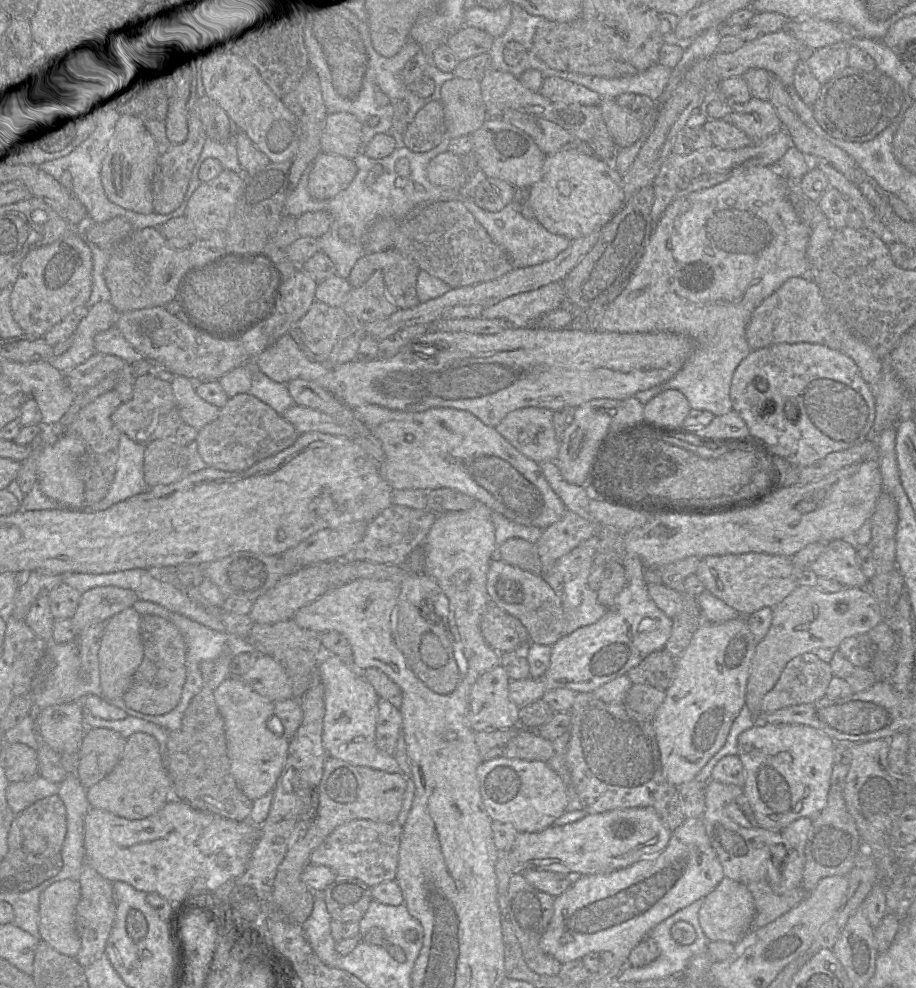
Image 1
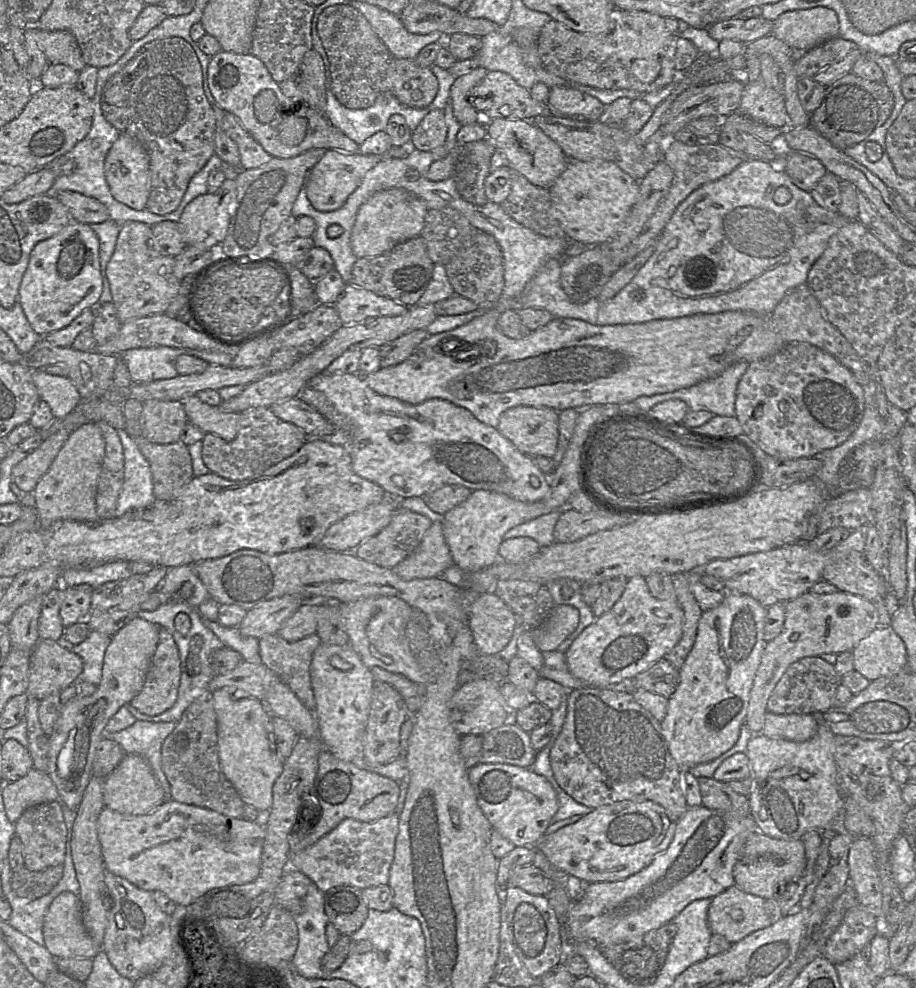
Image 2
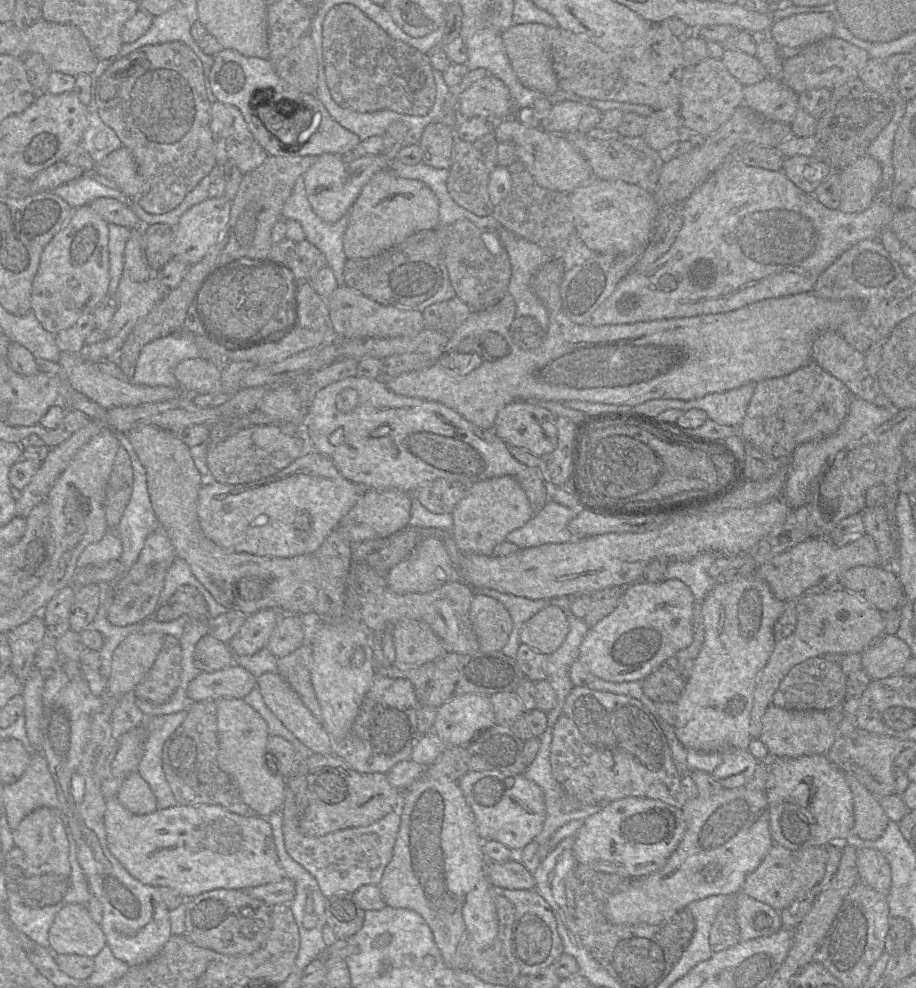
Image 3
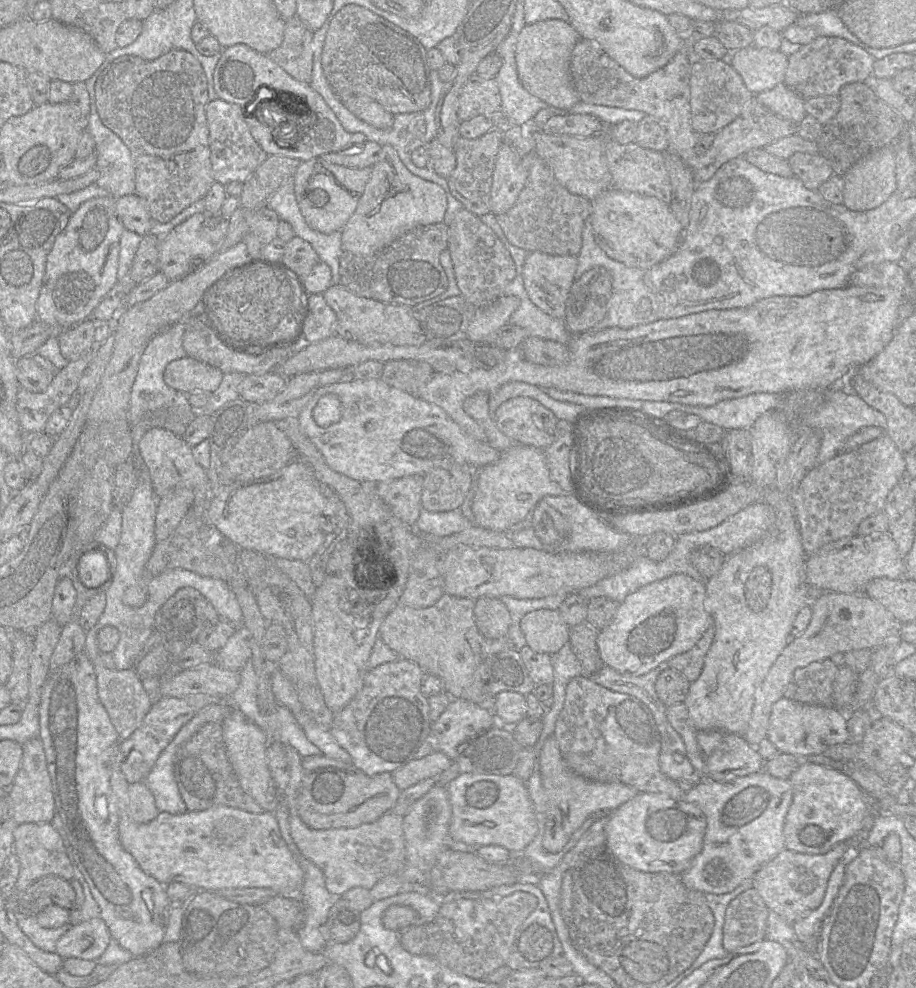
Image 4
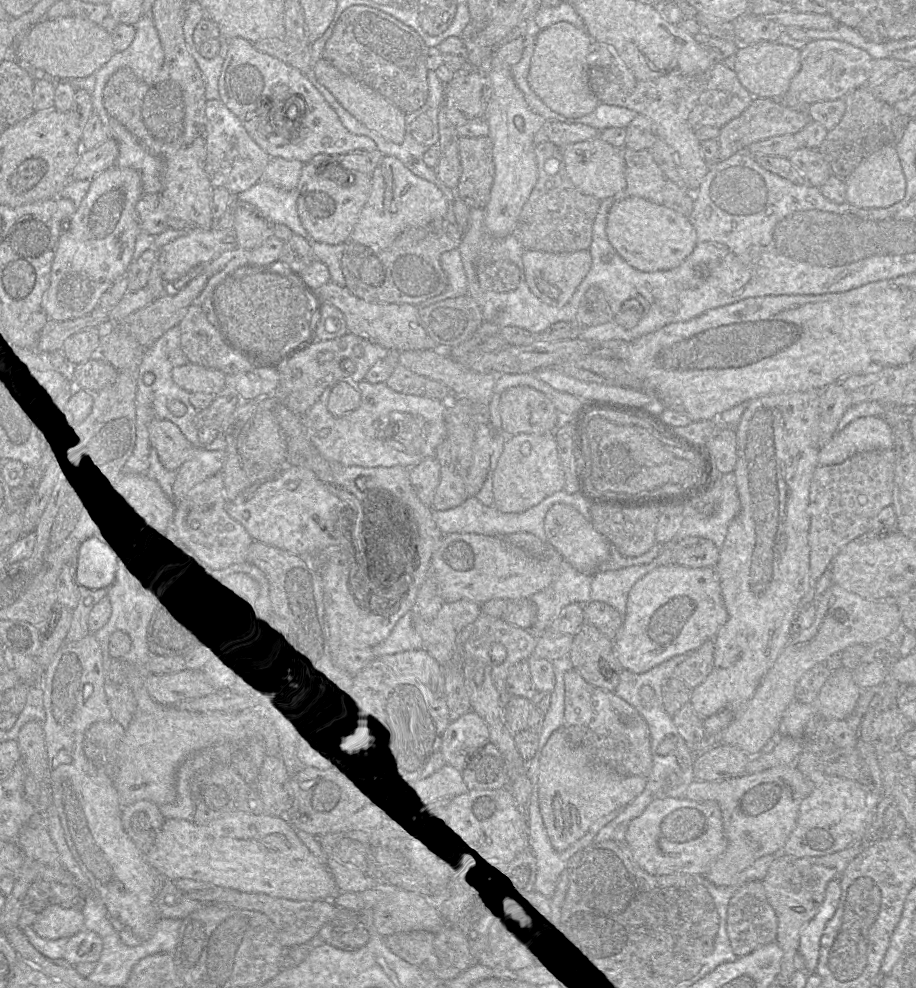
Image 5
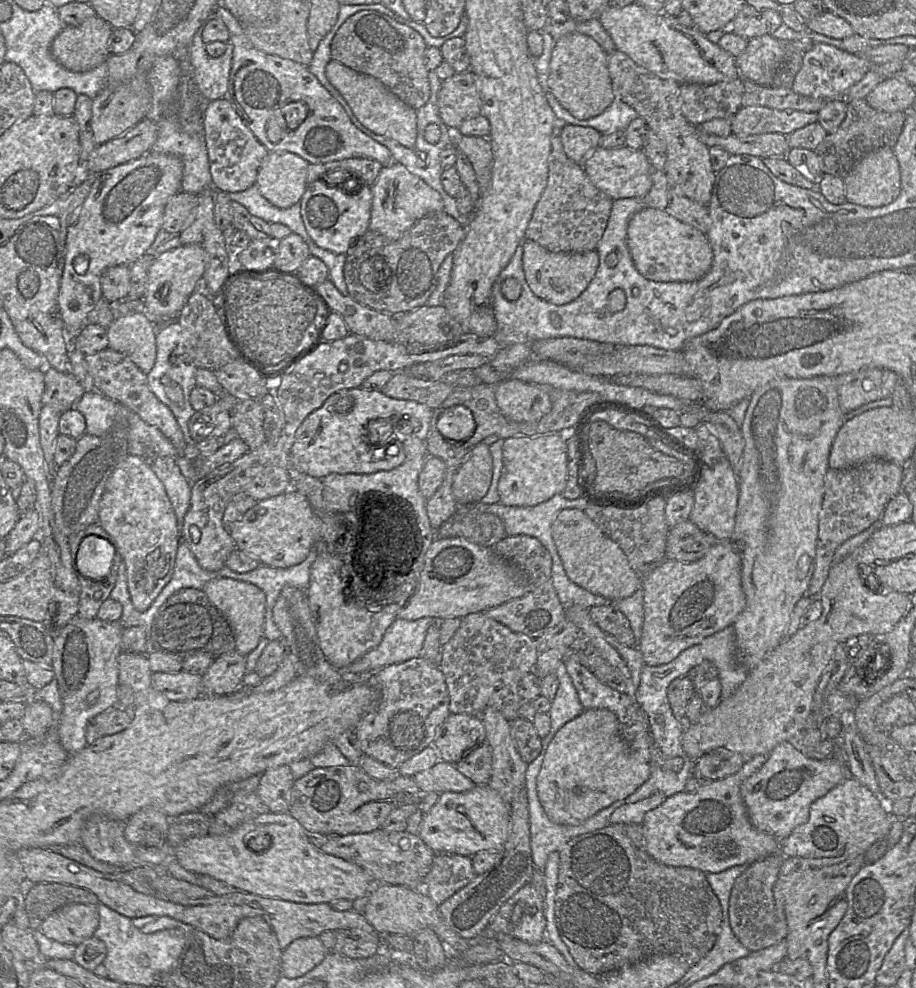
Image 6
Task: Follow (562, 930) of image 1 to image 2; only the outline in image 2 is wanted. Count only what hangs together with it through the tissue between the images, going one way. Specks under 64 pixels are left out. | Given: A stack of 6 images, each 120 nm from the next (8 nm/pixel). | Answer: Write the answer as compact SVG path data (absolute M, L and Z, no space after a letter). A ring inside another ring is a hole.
M702 805L688 808L676 823L674 837L668 848L641 871L615 882L589 883L582 897L572 901L562 925L566 952L572 941L594 940L597 944L619 944L641 936L670 922L689 903L697 899L712 899L735 885L733 868L748 838L758 831L750 815L732 811L708 809Z

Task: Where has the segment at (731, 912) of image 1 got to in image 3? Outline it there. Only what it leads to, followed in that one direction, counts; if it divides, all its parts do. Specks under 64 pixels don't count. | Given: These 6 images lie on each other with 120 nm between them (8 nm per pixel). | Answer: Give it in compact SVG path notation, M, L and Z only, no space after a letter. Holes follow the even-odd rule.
M739 892L734 897L741 941L766 937L780 930L780 912L770 905Z

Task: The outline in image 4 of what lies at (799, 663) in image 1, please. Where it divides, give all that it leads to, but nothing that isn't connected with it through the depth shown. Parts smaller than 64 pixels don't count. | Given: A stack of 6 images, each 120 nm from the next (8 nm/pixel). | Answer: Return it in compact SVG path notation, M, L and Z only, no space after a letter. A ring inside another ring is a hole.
M830 658L795 670L784 697L808 705L833 706L833 682L839 667Z

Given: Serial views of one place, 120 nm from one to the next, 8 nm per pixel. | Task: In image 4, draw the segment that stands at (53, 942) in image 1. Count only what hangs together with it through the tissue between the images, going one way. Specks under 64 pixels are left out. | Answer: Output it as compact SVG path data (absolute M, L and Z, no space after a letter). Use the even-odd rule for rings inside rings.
M99 918L81 922L68 930L56 943L56 954L63 959L97 959L104 953L111 934L105 922Z

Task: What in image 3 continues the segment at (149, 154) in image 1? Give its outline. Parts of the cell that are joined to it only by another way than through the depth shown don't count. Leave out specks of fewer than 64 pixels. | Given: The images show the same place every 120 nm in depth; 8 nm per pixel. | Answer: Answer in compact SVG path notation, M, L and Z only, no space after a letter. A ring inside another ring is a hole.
M124 146L112 151L101 162L96 163L93 172L85 173L98 174L113 181L116 184L117 189L130 199L137 199L141 193L141 178L137 171L134 158L131 152Z

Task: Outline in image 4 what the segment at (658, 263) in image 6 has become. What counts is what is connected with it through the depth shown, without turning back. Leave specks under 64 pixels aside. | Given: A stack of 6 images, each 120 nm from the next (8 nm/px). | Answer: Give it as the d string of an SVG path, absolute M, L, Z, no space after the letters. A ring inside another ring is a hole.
M613 187L603 191L592 200L589 215L596 244L613 260L629 267L647 269L656 265L678 249L684 229L661 200Z

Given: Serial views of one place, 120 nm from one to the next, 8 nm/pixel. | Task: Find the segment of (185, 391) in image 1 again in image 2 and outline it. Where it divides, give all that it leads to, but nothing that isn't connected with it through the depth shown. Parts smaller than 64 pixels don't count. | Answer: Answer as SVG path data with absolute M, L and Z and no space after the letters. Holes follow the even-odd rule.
M196 395L187 396L181 402L188 423L204 433L216 434L227 442L234 440L238 432L240 413L224 413L218 407L202 402Z

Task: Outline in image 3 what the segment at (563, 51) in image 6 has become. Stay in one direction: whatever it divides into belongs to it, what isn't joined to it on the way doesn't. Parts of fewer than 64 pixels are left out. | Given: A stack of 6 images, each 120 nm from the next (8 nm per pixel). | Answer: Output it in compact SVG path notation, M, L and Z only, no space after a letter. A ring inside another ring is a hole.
M526 23L513 25L501 33L510 63L519 81L526 88L544 95L551 95L559 90L550 55L549 29L540 23Z

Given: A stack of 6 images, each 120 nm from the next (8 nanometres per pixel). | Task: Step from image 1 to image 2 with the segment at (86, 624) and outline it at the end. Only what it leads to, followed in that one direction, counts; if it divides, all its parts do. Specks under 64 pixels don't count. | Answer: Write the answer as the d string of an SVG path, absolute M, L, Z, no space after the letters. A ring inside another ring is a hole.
M156 566L146 574L132 574L127 579L99 586L92 594L91 613L105 612L122 603L144 602L162 582L168 570L166 567Z

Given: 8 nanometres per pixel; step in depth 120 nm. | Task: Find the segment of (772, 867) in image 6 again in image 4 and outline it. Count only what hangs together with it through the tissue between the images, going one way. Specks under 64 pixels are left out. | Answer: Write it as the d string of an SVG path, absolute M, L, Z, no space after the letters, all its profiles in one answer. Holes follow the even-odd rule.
M753 887L735 897L725 911L725 950L733 952L765 939L769 912L764 899Z

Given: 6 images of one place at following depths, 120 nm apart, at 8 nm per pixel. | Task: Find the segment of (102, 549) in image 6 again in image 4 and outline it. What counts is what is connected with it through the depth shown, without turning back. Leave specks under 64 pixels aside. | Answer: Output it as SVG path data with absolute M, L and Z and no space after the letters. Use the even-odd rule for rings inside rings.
M97 550L83 553L78 559L77 570L80 581L87 588L98 588L112 577L107 558Z

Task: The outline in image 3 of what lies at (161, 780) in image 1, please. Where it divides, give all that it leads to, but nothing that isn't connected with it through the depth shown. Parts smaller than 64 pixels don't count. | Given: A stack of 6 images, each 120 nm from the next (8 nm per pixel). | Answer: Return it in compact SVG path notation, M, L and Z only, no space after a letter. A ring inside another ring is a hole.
M133 772L125 778L116 797L136 815L150 814L158 809L156 796L139 772Z

